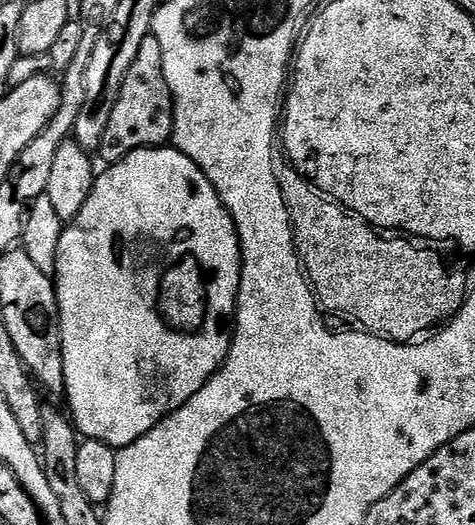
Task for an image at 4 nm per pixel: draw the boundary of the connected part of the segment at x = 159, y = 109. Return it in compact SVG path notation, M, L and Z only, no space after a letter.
M149 35L137 50L137 59L133 59L133 63L129 63L129 71L125 71L113 115L109 115L105 136L101 138L101 147L97 150L98 160L114 163L138 149L158 149L172 140L174 132L175 100L169 83L165 83L161 43Z

